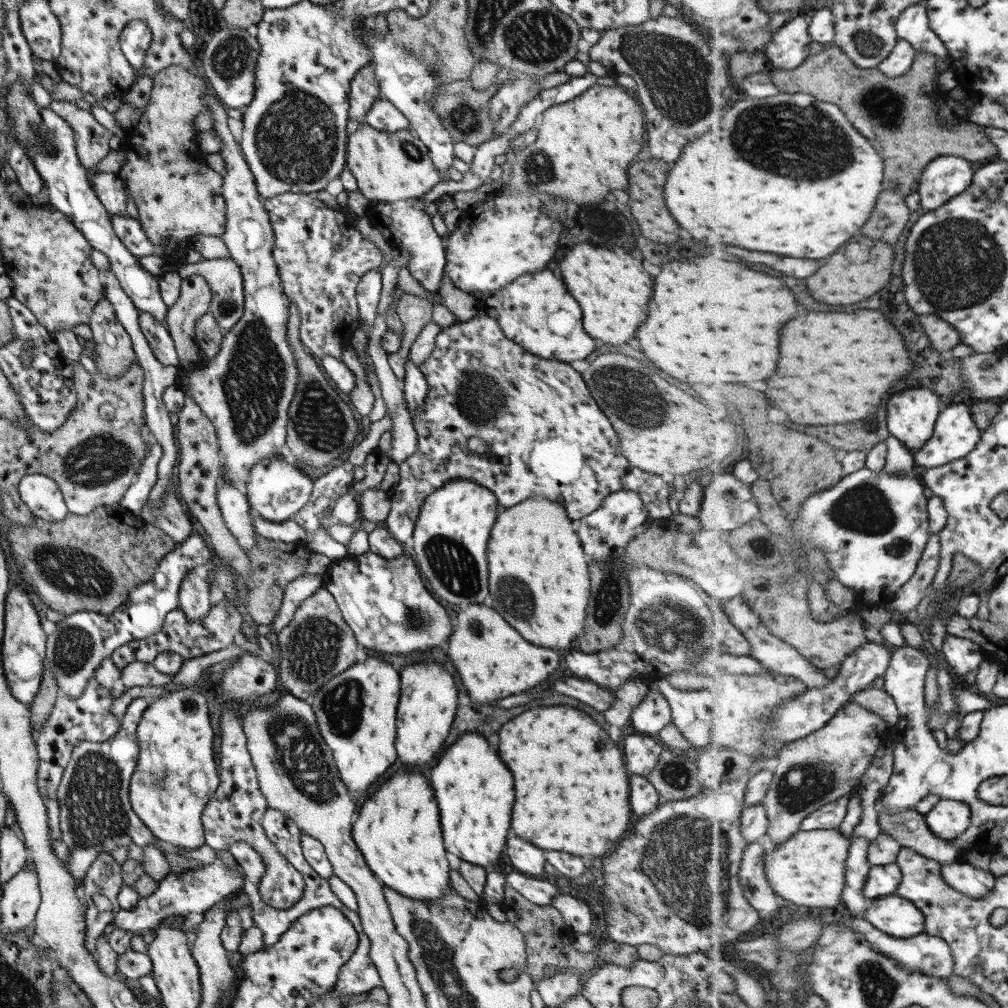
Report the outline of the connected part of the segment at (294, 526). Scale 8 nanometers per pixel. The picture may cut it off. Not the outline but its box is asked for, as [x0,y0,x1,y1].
[251,512,305,543]

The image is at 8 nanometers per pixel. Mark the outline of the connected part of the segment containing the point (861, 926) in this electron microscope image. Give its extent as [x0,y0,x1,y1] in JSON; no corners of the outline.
[853,918,956,978]

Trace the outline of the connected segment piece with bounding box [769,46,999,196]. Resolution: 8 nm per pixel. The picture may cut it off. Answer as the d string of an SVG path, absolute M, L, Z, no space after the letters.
M833 46L816 55L810 55L799 68L789 70L771 68L769 73L781 93L811 93L816 100L832 103L843 109L851 124L858 128L885 158L887 165L884 188L899 191L906 196L918 192L927 165L939 156L960 156L973 162L985 158L994 160L999 152L997 145L986 135L985 126L979 126L971 121L961 121L956 125L940 123L940 112L935 104L934 80L938 75L937 64L938 57L934 52L923 50L914 58L914 66L909 72L903 76L891 77L881 72L878 67L866 69L855 65L841 47Z

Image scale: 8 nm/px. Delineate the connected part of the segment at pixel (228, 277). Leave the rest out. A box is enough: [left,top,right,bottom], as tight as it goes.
[177,257,243,332]

